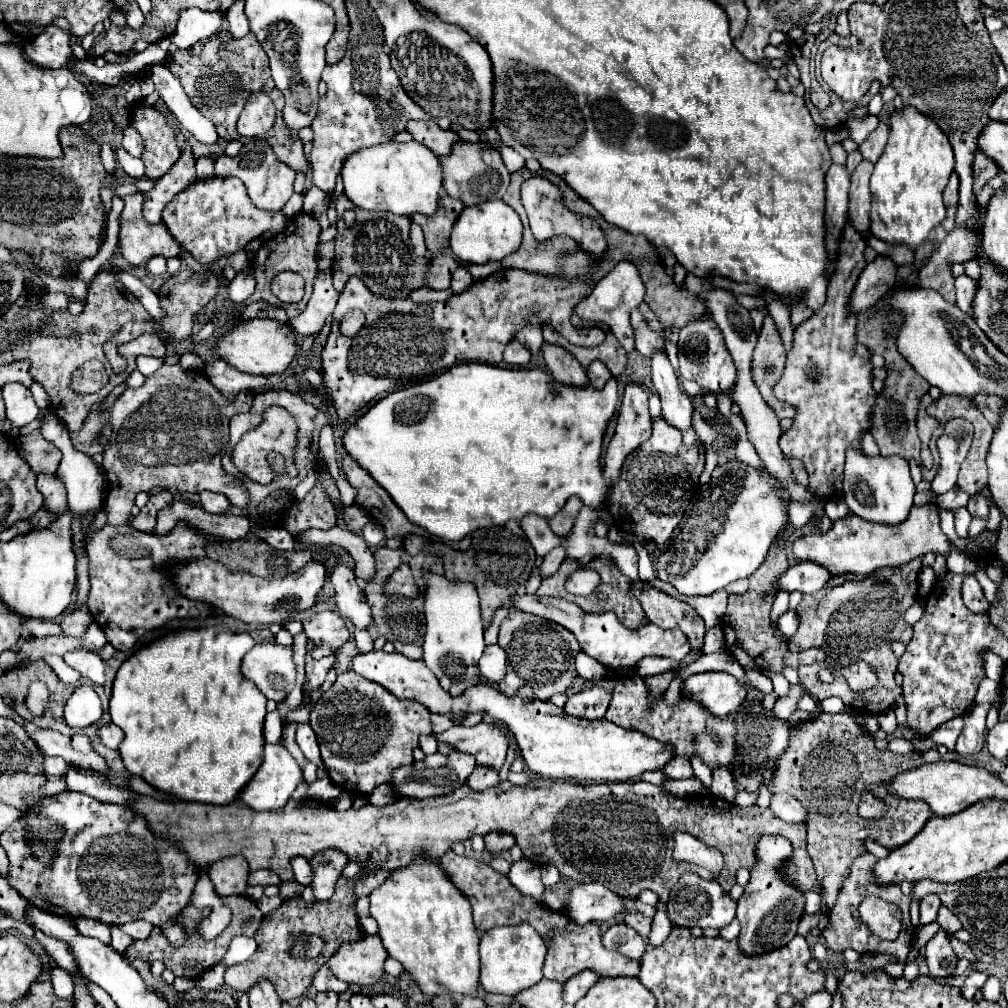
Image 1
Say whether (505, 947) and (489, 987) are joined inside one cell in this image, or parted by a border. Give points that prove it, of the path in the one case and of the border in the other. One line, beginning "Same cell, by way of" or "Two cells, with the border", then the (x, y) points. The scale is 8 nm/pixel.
Same cell, by way of (500, 967)

